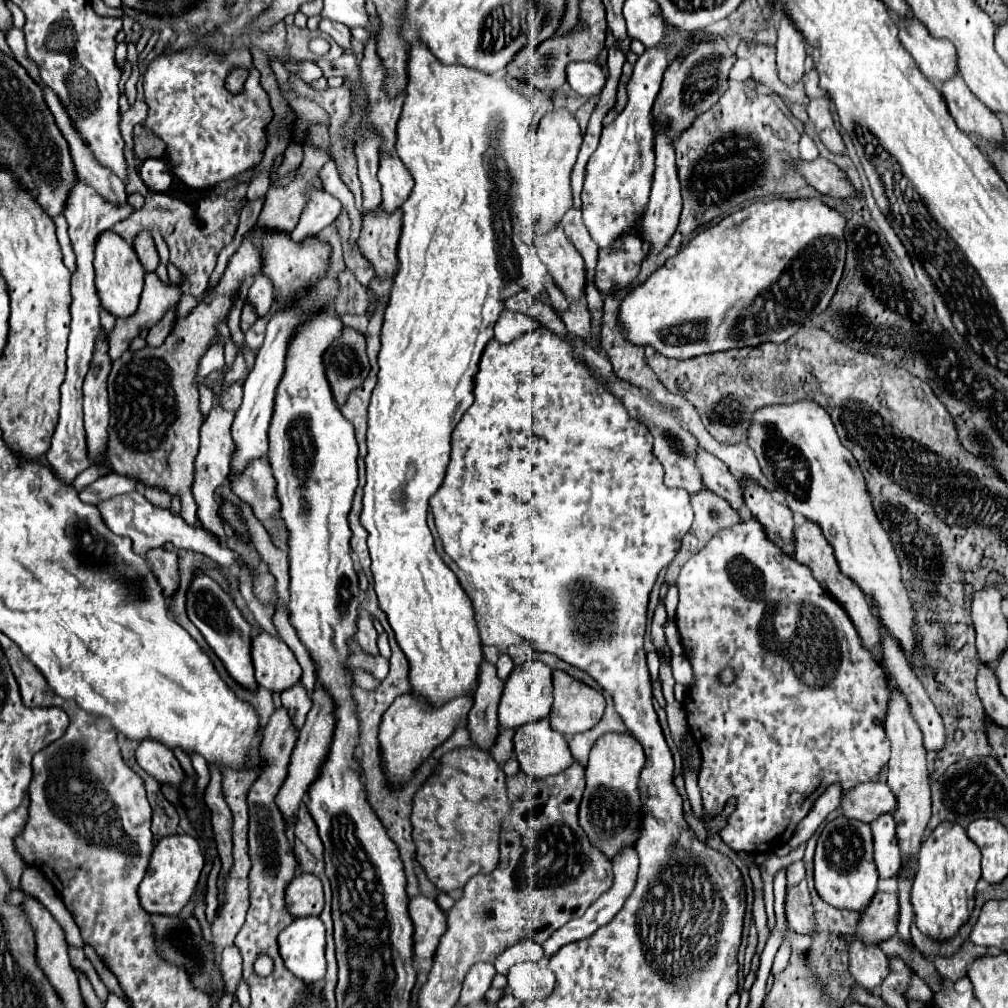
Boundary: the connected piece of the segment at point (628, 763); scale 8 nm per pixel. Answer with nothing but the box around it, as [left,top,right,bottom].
[579,733,643,861]

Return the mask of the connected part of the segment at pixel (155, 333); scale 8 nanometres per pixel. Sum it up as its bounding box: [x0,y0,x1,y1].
[149,303,177,345]

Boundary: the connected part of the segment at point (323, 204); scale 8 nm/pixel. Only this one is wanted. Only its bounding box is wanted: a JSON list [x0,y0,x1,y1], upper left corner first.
[291,189,341,243]

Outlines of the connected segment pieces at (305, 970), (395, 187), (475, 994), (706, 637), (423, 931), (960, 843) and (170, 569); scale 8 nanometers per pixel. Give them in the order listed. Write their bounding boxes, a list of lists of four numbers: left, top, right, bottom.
[[279,917,325,983],[379,153,413,211],[459,963,497,1005],[675,519,891,855],[409,897,447,959],[911,823,981,941],[147,549,179,599]]

